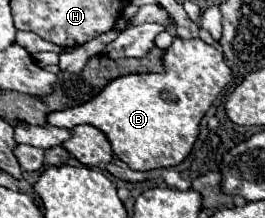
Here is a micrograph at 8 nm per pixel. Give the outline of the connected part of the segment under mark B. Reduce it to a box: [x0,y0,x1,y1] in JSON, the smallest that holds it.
[48,37,232,171]

